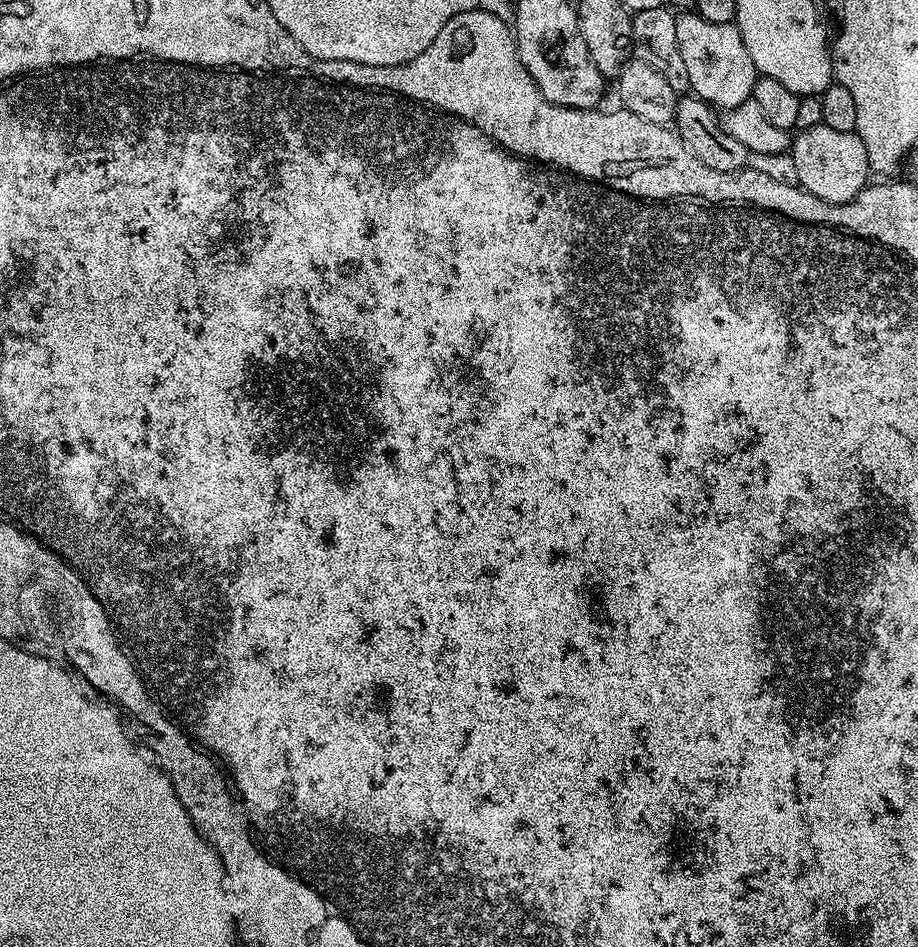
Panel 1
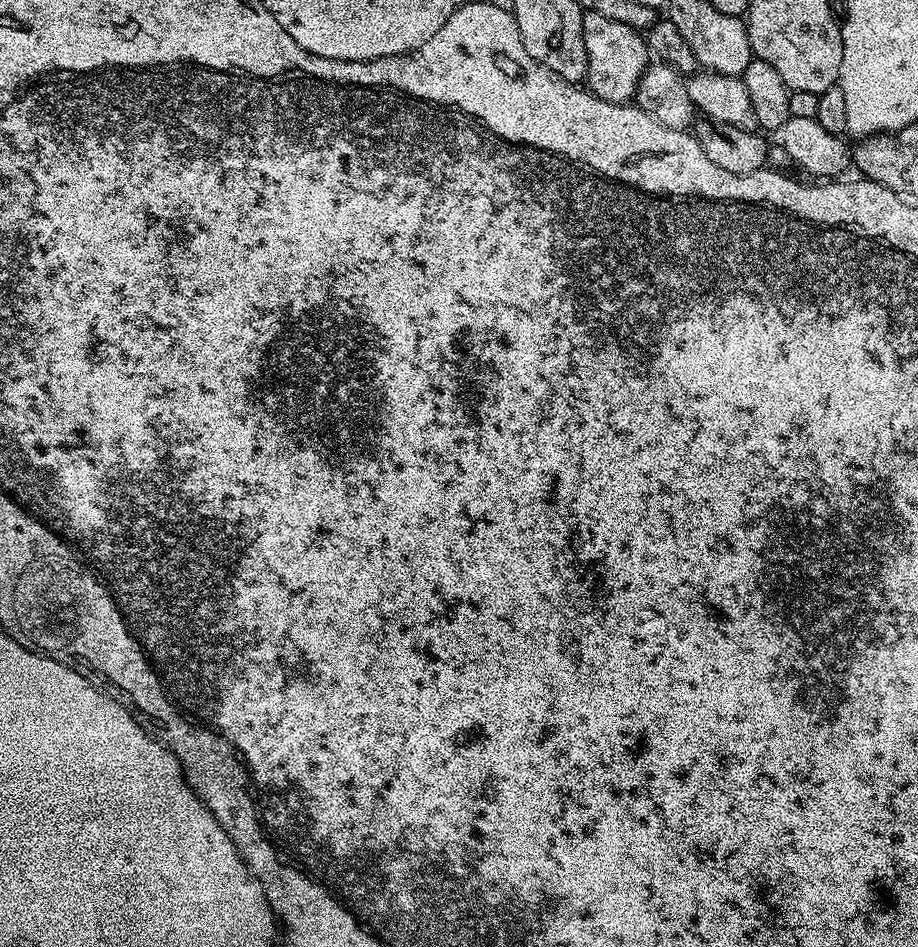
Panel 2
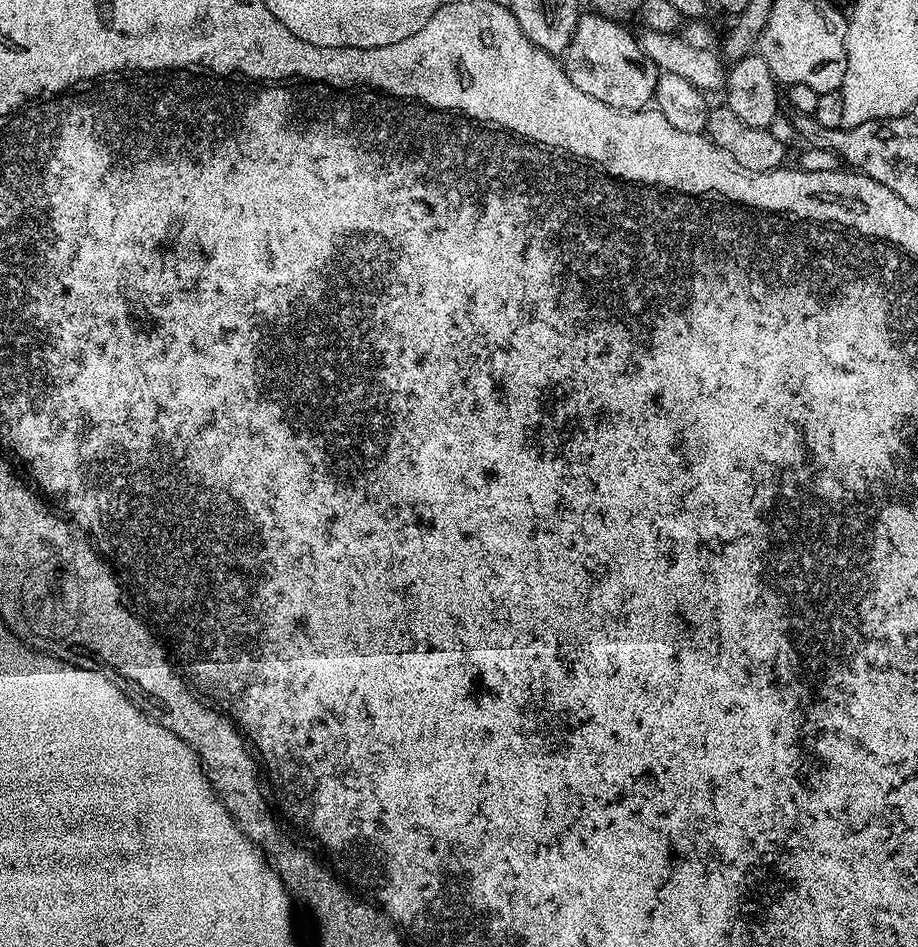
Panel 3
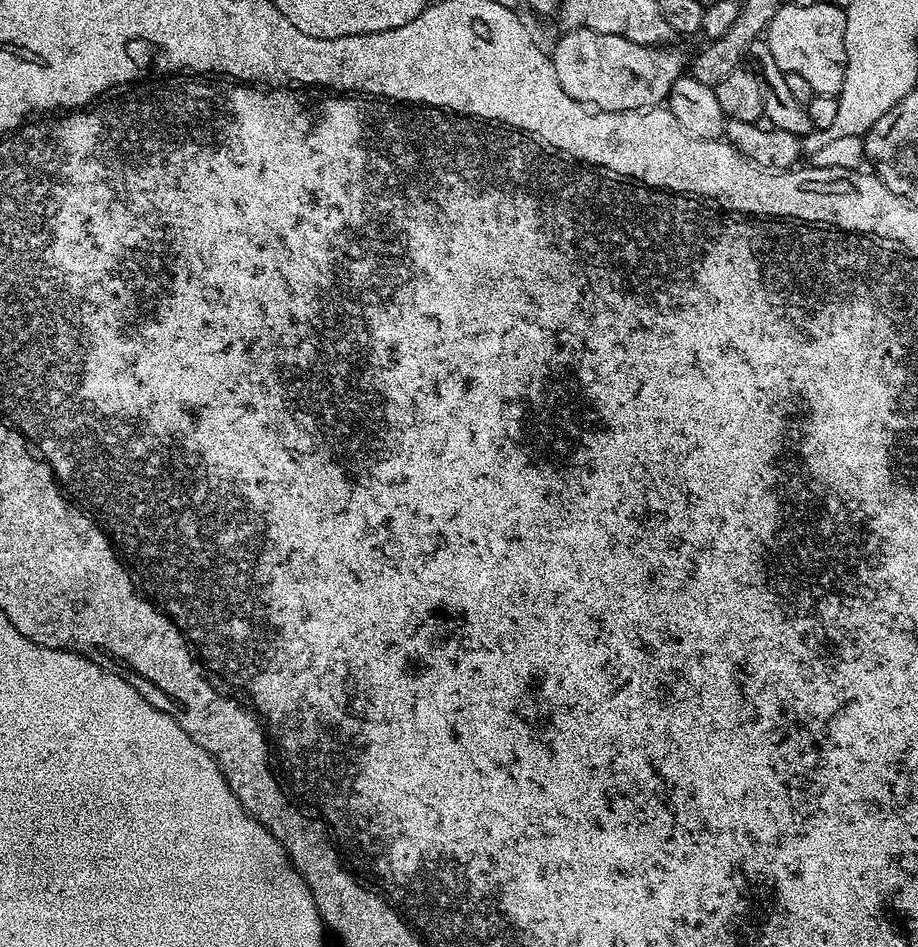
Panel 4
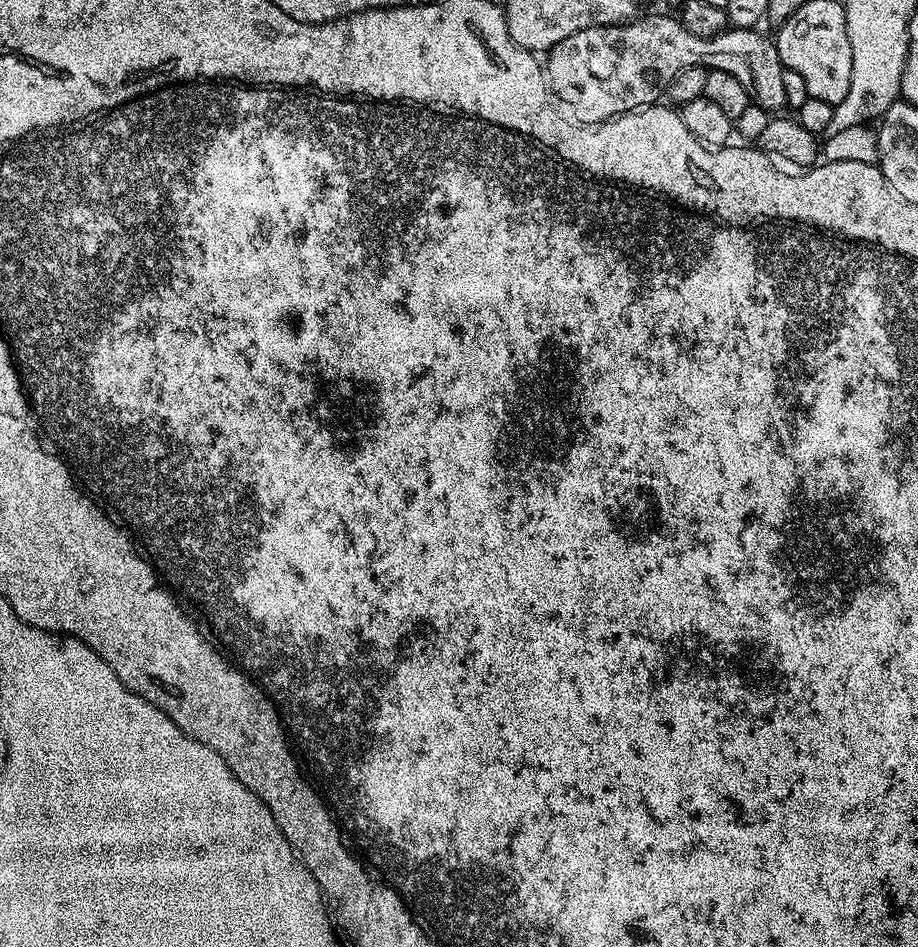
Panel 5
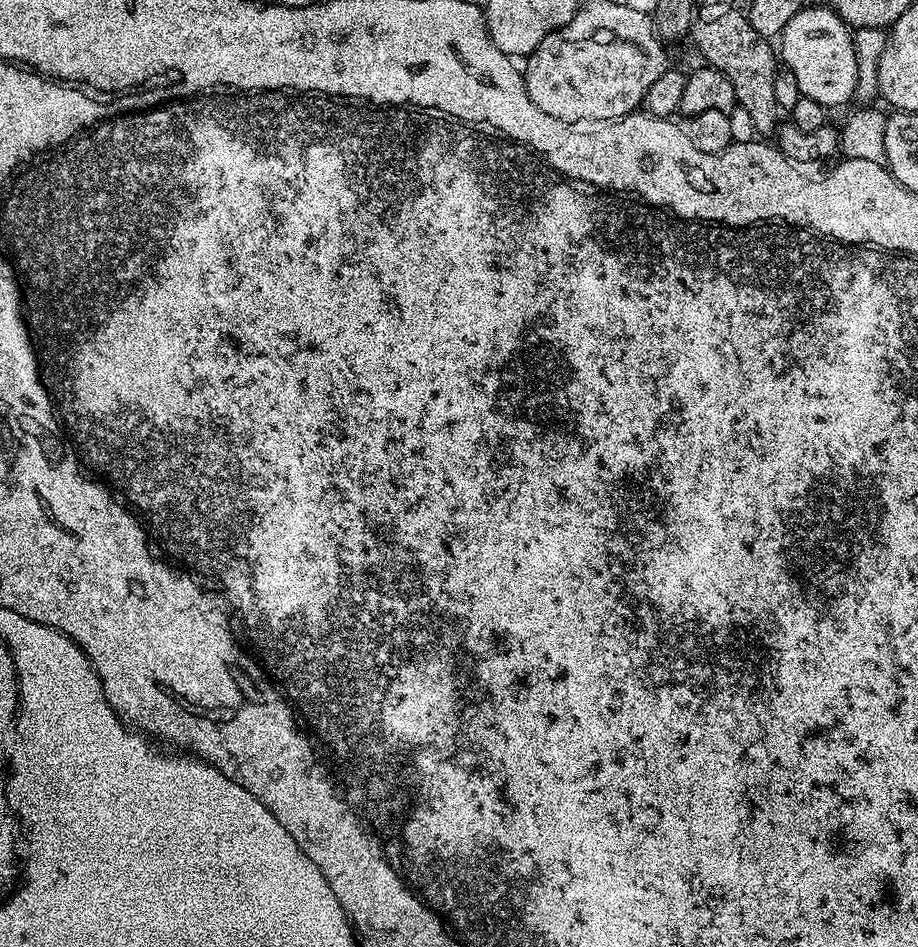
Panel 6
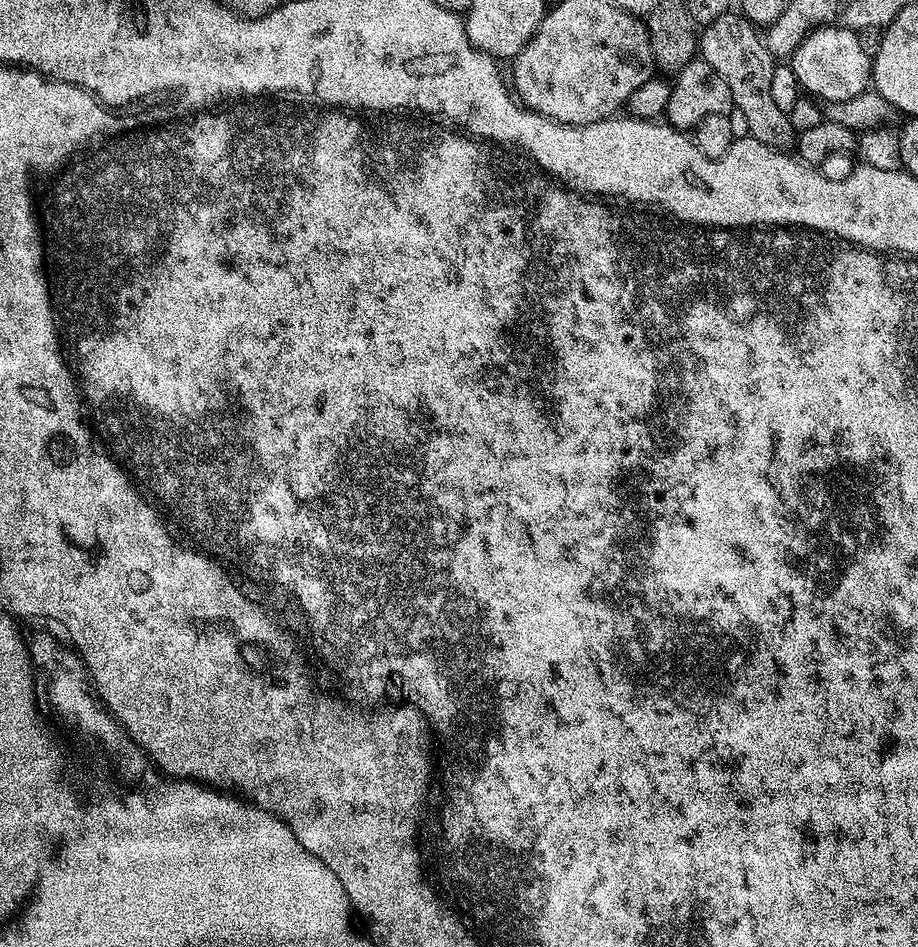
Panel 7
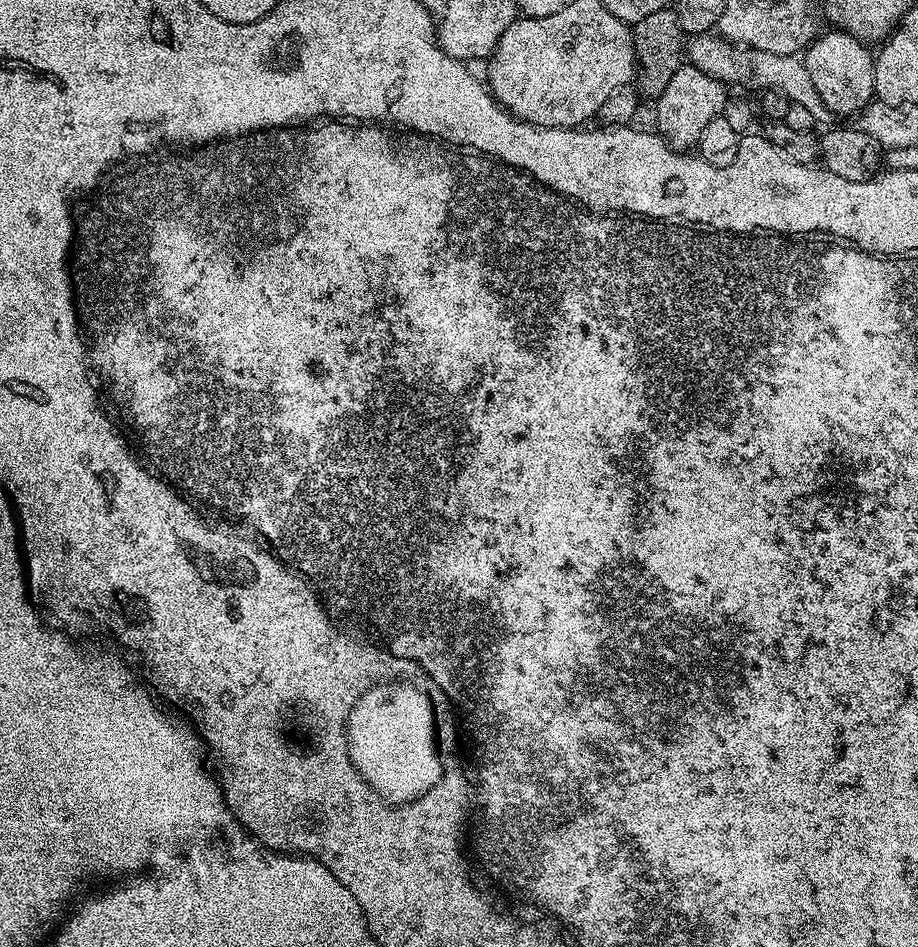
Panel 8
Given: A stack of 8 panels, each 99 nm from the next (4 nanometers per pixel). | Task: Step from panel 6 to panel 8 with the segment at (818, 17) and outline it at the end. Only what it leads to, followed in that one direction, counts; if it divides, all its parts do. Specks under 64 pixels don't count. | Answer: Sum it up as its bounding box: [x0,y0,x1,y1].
[804,30,876,116]

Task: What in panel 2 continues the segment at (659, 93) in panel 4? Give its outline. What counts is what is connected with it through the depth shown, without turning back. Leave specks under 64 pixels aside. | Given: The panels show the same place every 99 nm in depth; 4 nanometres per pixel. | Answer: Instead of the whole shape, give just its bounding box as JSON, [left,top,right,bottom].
[582,12,650,105]

